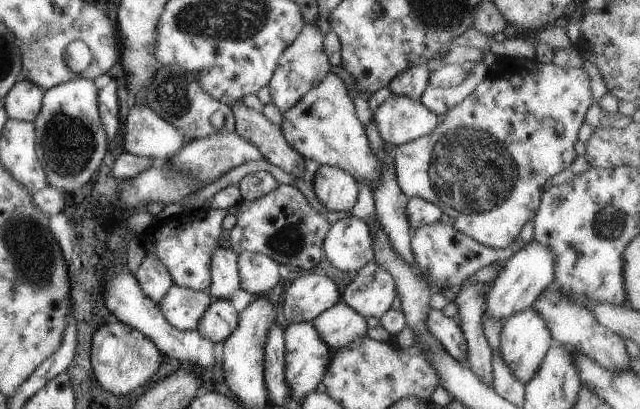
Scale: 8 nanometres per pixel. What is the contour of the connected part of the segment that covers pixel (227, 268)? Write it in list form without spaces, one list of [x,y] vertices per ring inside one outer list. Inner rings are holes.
[[[217,246],[211,260],[211,285],[208,293],[213,299],[231,299],[234,291],[240,288],[238,255],[234,250]]]

